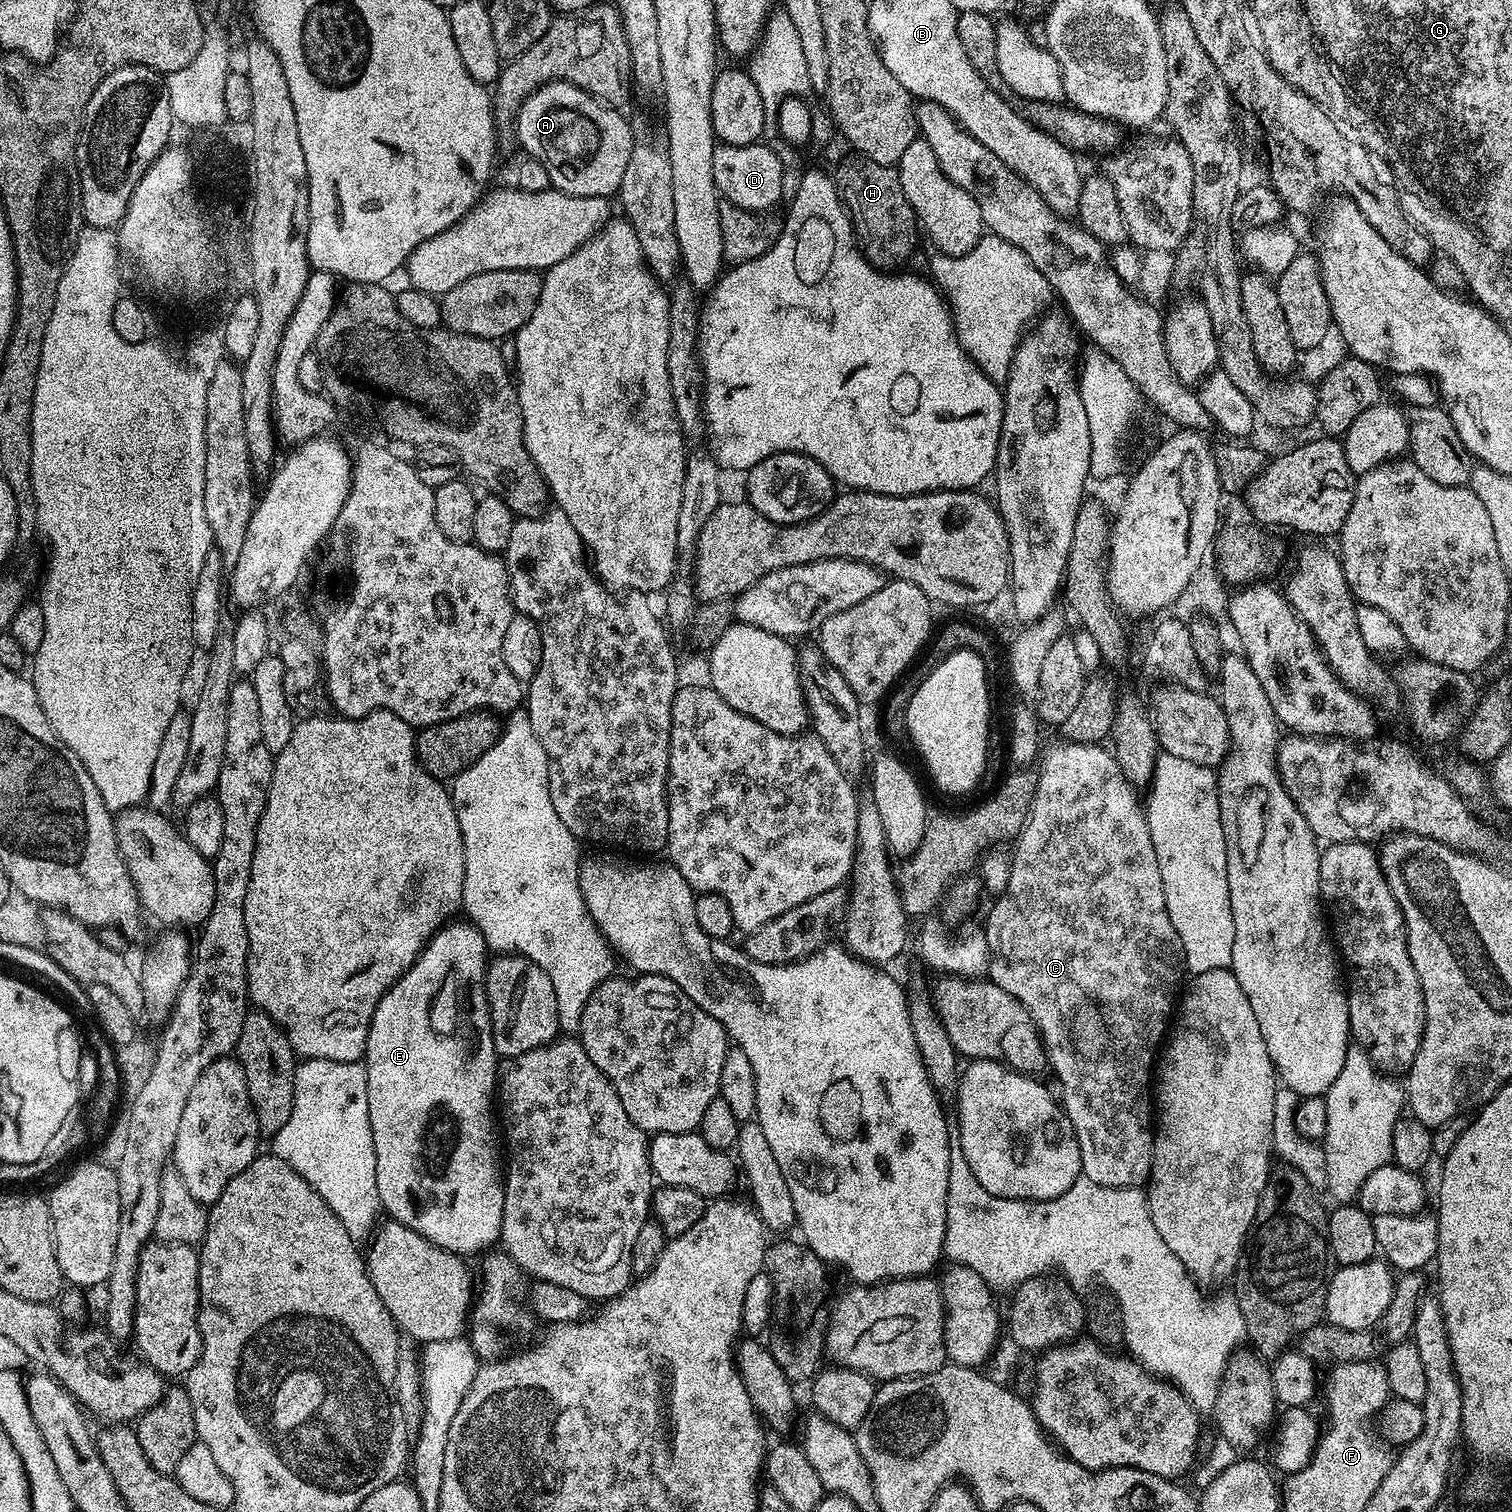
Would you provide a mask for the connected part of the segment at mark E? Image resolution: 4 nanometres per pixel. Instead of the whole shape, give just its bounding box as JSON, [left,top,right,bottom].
[366,922,506,1258]

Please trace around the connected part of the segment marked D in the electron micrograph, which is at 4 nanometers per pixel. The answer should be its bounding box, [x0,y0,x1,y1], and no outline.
[714,142,784,214]

